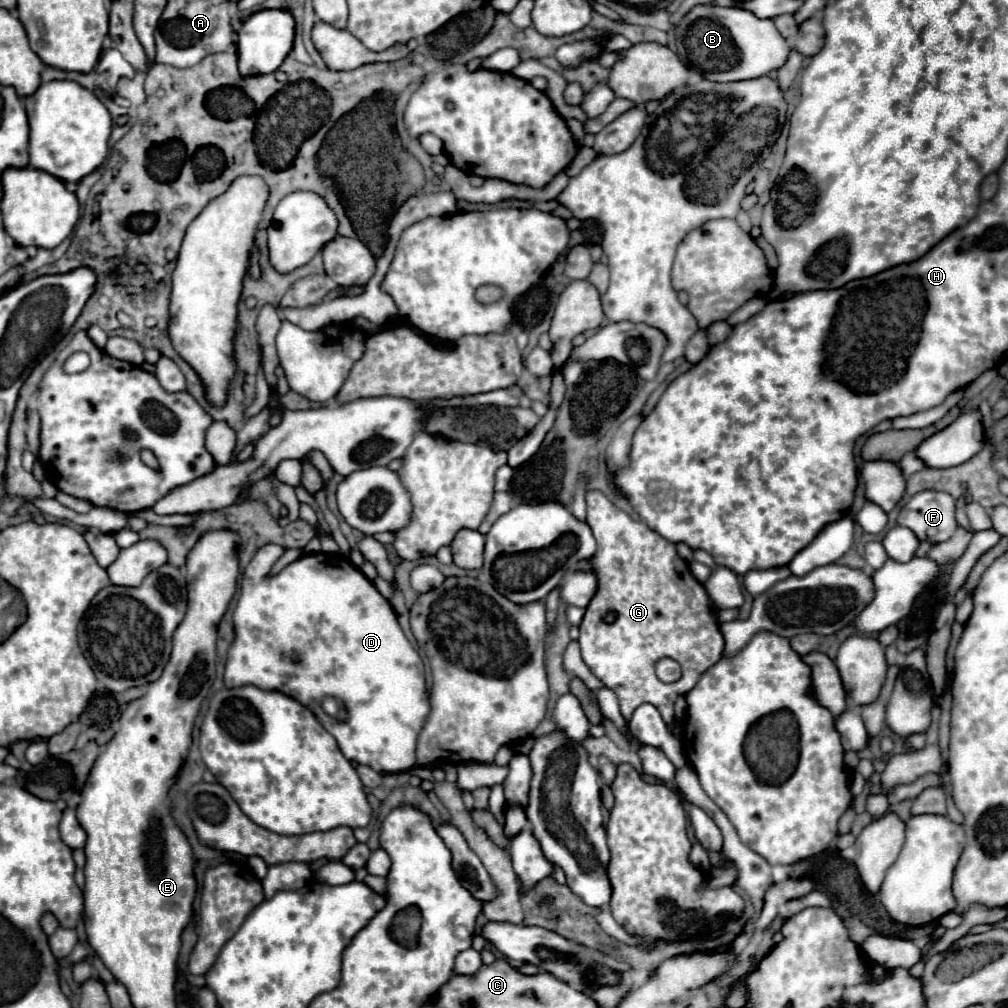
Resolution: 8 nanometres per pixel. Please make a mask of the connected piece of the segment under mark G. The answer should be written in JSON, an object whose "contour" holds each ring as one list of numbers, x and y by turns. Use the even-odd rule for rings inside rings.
{"contour":[[588,491,586,505,588,505,586,523,590,525,592,535,598,543,598,551,590,559,592,569,598,577,598,591,592,597,584,621,580,625,578,643,582,649,582,657,586,665,592,669,592,673,616,693,620,703,620,713,626,719,626,723,630,723,634,709,638,709,642,703,654,705,660,711,664,723,672,723,676,697,688,693,692,685,698,683,700,675,722,657,724,639,718,629,718,621,714,619,714,609,708,601,702,583,694,579,688,563,678,557,676,545,672,541,658,535,646,523,634,521,600,491],[610,613,616,613,612,623,606,621,606,615],[664,657,670,657,682,665,682,677,674,683,664,683,656,675,656,663]]}

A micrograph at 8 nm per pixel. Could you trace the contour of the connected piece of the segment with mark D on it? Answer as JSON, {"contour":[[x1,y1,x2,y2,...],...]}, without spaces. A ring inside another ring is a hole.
{"contour":[[266,543,262,545,262,549,258,549,258,553,252,557,252,561,248,563,244,577,242,577,242,595,238,599,238,605,234,609,232,621,234,621,234,641,228,649,228,663,226,663,226,687,234,689,234,687,244,687,244,685,254,685,258,689,264,691,280,691,292,699,296,699,298,703,302,703,306,709,310,709,316,719,322,723,322,727,336,739,340,751,344,753,346,759,362,763,372,767,378,773,400,773,400,771,408,771,416,765,416,741,418,735,426,723,426,717,430,713,430,701,428,701,428,693,426,693,426,681,424,681,424,663,418,655,418,651,414,649,414,645,406,639,402,627,398,625,396,613,392,609,392,605,388,603,386,597,382,597,378,593,378,589,372,585,372,581,368,581,348,559,344,559,342,555,328,555,328,553,314,553,314,555,302,555,298,561,290,563,288,567,284,567,276,577,268,577,270,567,278,561,278,557,282,555,282,547,276,543],[324,697,334,697,336,701,342,703,346,717,334,719,330,717,324,709,322,709,322,701]]}

